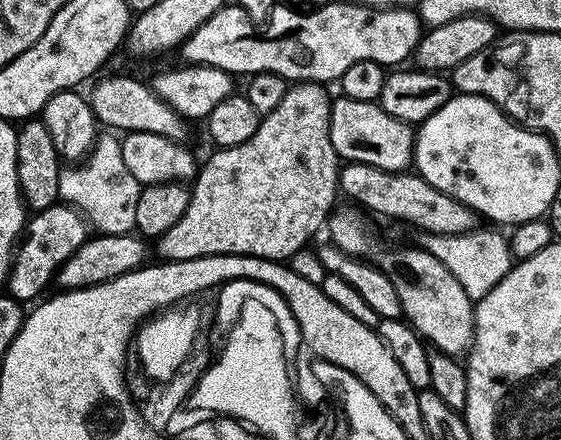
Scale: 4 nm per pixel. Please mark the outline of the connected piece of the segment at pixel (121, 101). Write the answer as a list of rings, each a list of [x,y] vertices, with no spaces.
[[[109,78],[98,81],[93,92],[91,105],[98,123],[109,128],[139,134],[163,135],[173,142],[184,143],[189,130],[186,119],[174,111],[150,85],[143,85],[133,78]]]

